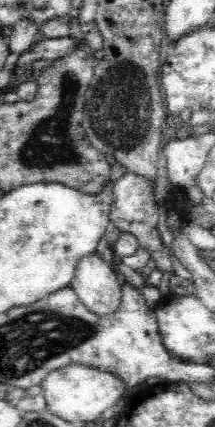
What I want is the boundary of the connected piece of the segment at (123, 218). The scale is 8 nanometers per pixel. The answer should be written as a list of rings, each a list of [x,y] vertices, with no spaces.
[[[126,172],[115,184],[110,186],[113,191],[113,205],[109,215],[110,223],[114,224],[121,232],[132,234],[139,243],[140,248],[150,252],[154,265],[161,271],[172,270],[172,258],[166,252],[158,231],[158,205],[154,200],[154,186],[149,187],[140,176]]]

